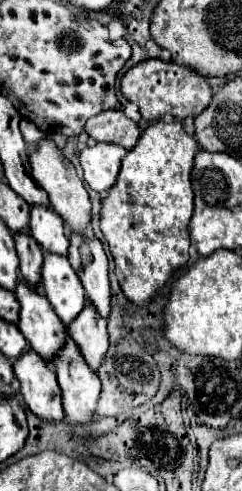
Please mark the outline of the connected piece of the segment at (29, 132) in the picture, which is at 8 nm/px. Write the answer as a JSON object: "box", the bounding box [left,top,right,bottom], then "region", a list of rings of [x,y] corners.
{"box":[20,119,44,149],"region":[[[30,119],[20,121],[20,131],[22,131],[22,137],[30,149],[38,147],[38,143],[44,139],[44,131],[38,131],[38,127],[34,123],[30,123]]]}

